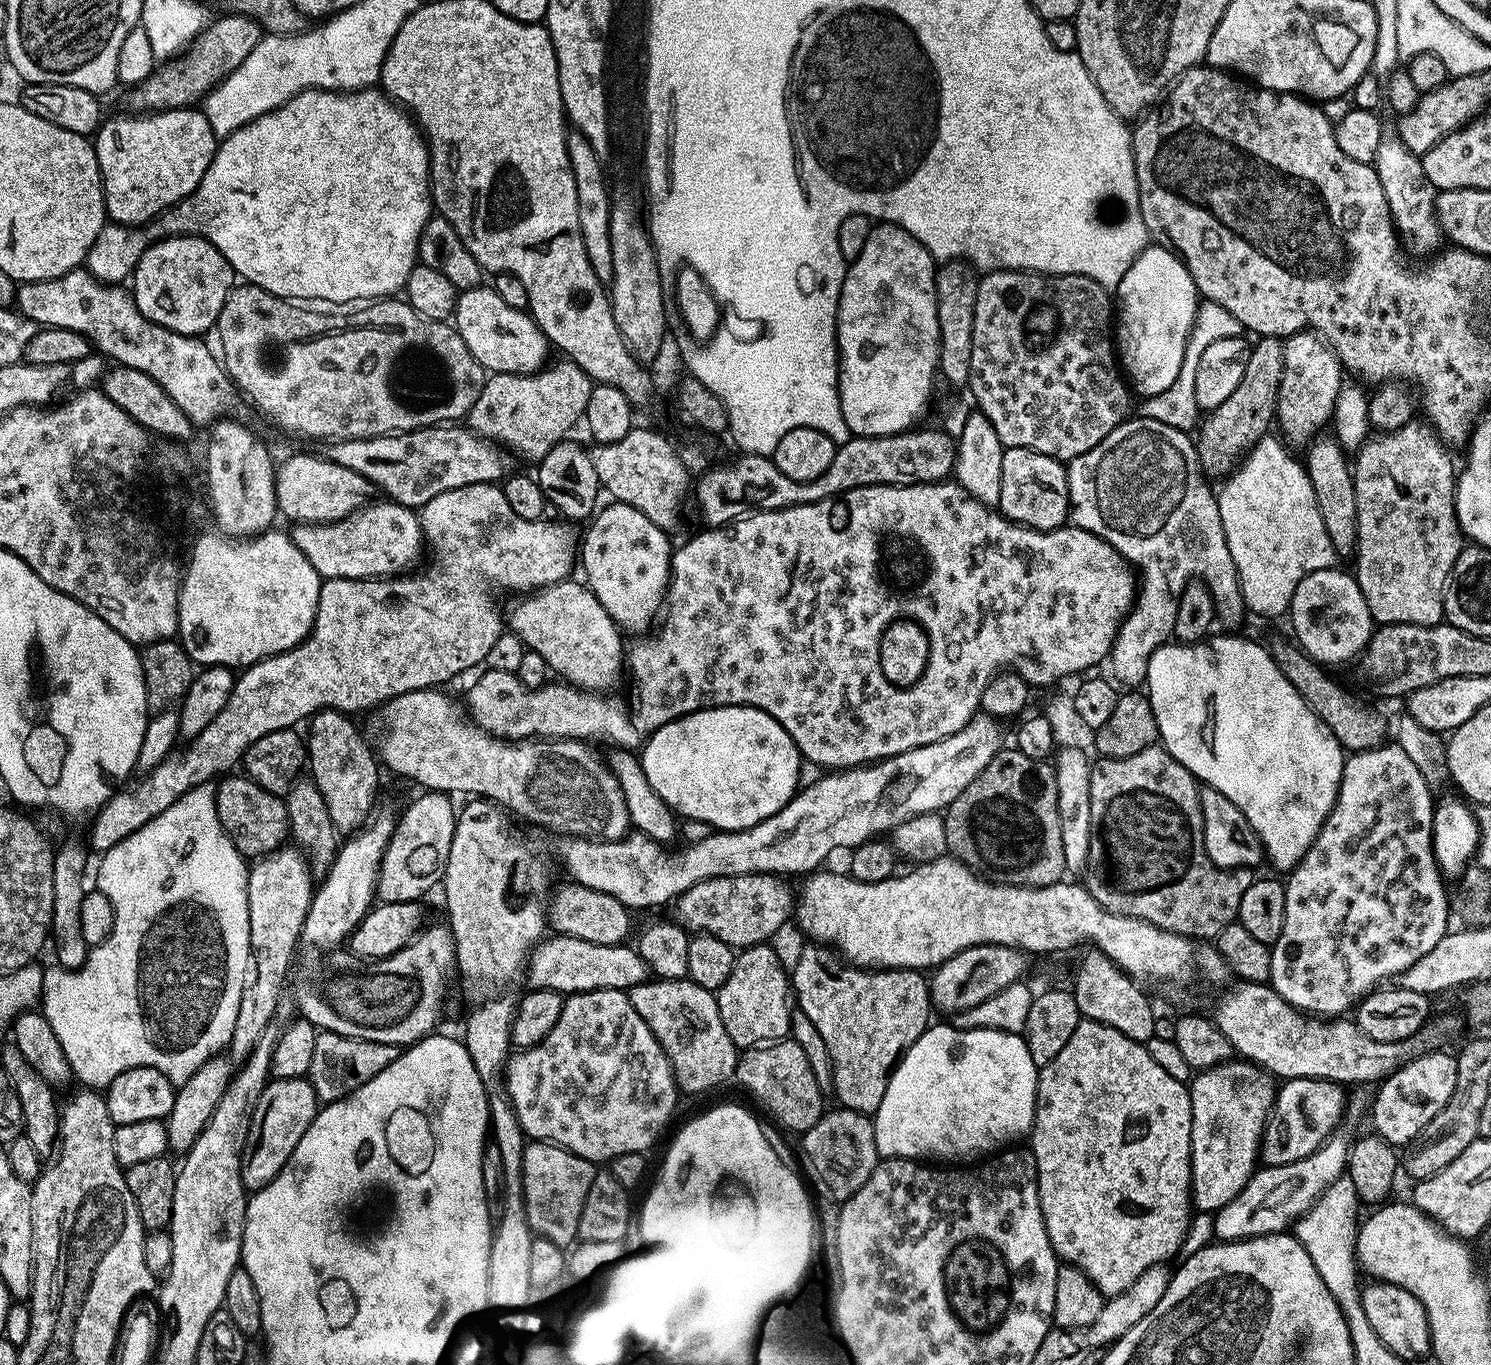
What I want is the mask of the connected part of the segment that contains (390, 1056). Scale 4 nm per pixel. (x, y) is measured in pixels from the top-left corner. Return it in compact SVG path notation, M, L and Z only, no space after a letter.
M320 1030L316 1034L314 1059L310 1061L310 1070L306 1078L316 1092L317 1101L341 1100L349 1092L370 1082L370 1078L382 1074L382 1070L386 1070L386 1066L390 1066L390 1062L394 1062L394 1058L398 1058L401 1051L402 1048L399 1044L370 1042L362 1038Z

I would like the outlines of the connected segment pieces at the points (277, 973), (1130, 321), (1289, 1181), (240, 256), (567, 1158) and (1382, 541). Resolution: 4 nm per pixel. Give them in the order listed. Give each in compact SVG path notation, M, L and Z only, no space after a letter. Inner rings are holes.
M281 846L267 856L261 856L248 870L248 909L250 910L250 979L242 986L242 1002L238 1002L238 1019L234 1021L234 1034L228 1043L226 1052L233 1065L243 1064L254 1050L258 1038L272 1023L280 995L284 992L284 979L288 976L288 967L292 964L292 955L296 952L304 930L304 919L312 901L314 877L308 867L308 857L295 846Z
M1149 246L1138 254L1138 258L1134 258L1130 270L1122 274L1122 282L1114 289L1114 296L1118 301L1118 323L1114 328L1114 340L1118 345L1118 363L1131 391L1135 395L1137 392L1140 398L1147 398L1170 390L1180 373L1182 358L1186 354L1188 339L1196 321L1196 311L1202 303L1202 297L1196 290L1190 270L1186 270L1184 261L1170 249Z
M1337 1130L1325 1140L1314 1154L1286 1166L1264 1166L1253 1172L1250 1182L1232 1201L1215 1213L1216 1232L1221 1241L1245 1240L1251 1236L1265 1236L1275 1232L1288 1232L1294 1222L1315 1206L1315 1202L1326 1189L1348 1167L1348 1149L1354 1143L1344 1130Z
M375 87L361 88L358 92L328 92L324 88L308 88L290 98L282 106L246 122L217 143L216 153L202 174L202 182L184 200L172 204L144 226L129 226L115 222L105 223L94 246L90 246L86 267L88 273L104 284L123 285L135 273L136 263L150 244L170 236L201 236L210 242L230 262L232 271L241 281L257 284L262 290L272 288L287 296L376 296L376 292L397 292L400 280L410 278L410 270L418 263L418 242L429 216L433 215L432 189L430 187L430 161L428 141L415 119L392 97Z
M525 1143L521 1178L526 1218L533 1233L561 1246L571 1245L577 1239L576 1230L582 1218L582 1206L586 1202L586 1194L590 1194L590 1182L594 1182L597 1171L593 1161L576 1156L556 1144Z
M1413 418L1398 430L1373 435L1355 453L1351 465L1358 498L1354 575L1377 625L1434 626L1444 620L1444 589L1462 547L1454 503L1458 472L1452 469L1447 451L1431 424Z

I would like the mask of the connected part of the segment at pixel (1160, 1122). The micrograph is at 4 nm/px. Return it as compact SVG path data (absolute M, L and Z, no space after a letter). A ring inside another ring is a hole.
M1081 1019L1080 1025L1070 1034L1070 1039L1048 1064L1038 1072L1036 1087L1036 1113L1030 1133L1030 1151L1036 1159L1036 1177L1040 1205L1046 1222L1048 1237L1057 1257L1069 1265L1082 1269L1088 1275L1105 1298L1122 1294L1146 1270L1156 1264L1168 1262L1172 1255L1184 1244L1188 1236L1188 1223L1194 1217L1192 1206L1192 1151L1190 1150L1190 1126L1192 1125L1192 1093L1189 1085L1178 1078L1170 1078L1154 1058L1150 1058L1147 1047L1134 1038L1126 1038L1122 1030L1106 1026L1102 1022Z

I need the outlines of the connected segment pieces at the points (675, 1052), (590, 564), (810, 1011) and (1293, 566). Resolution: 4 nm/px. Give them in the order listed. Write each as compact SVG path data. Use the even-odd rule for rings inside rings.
M652 978L627 989L627 994L642 1022L646 1022L654 1038L658 1038L681 1093L708 1092L723 1080L731 1081L735 1077L738 1049L730 1034L726 1034L726 1026L722 1026L722 1014L718 1014L715 992L687 978Z
M608 502L603 508L604 505L591 517L584 541L578 544L578 564L584 567L583 579L617 628L625 633L647 633L651 629L648 627L657 623L666 600L674 544L668 541L669 533L654 526L642 510L619 502Z
M819 942L805 945L796 960L796 969L790 972L790 988L795 1003L799 1011L804 1012L814 1026L818 1026L818 1034L822 1034L822 1042L826 1042L826 1050L830 1050L834 1094L840 1098L839 1103L855 1112L875 1114L878 1106L882 1106L882 1094L886 1094L893 1068L930 1026L928 1015L934 1012L934 1005L929 981L923 971L914 968L869 970L846 966L833 949Z
M1265 436L1249 450L1223 481L1225 484L1218 488L1216 497L1226 546L1230 546L1230 558L1234 558L1234 566L1238 570L1244 607L1256 616L1280 616L1283 612L1285 615L1291 609L1298 582L1318 570L1333 567L1338 560L1334 546L1330 546L1330 534L1326 534L1326 526L1322 526L1322 514L1318 514L1318 502L1314 502L1314 486L1310 486L1308 471L1274 436Z

